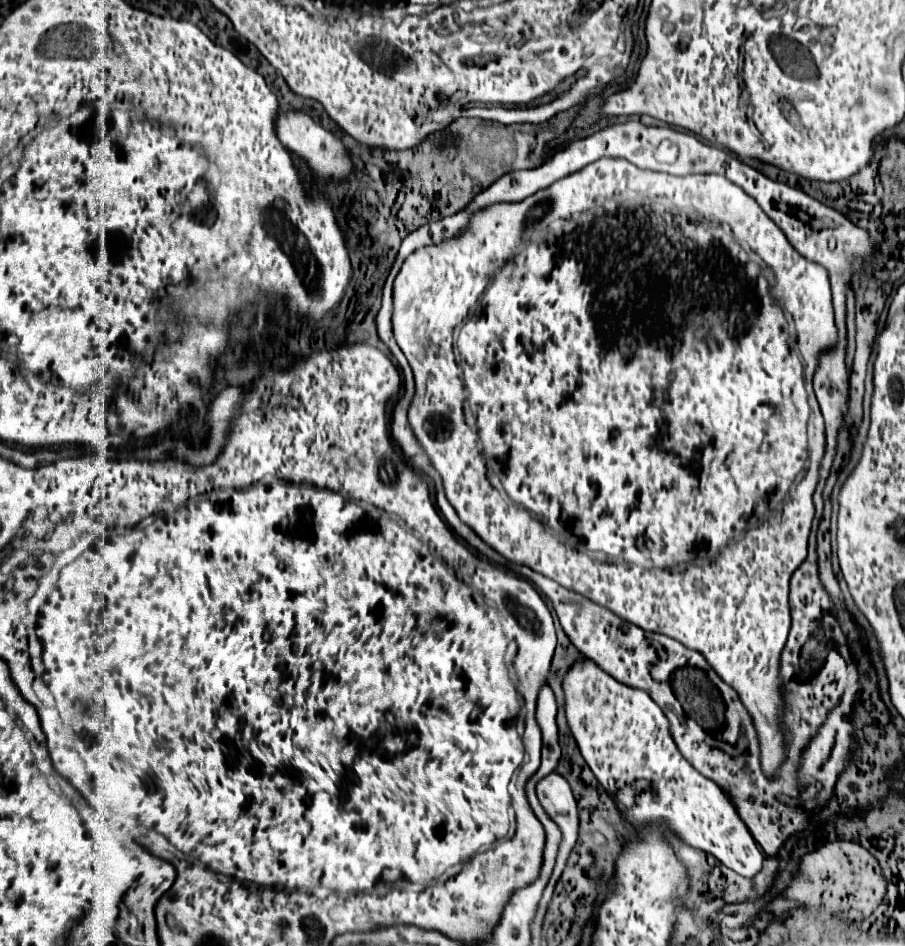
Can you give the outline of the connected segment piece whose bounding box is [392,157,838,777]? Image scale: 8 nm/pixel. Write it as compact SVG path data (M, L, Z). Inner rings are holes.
M604 157L554 181L550 187L536 191L520 203L490 205L482 209L480 215L474 215L456 237L414 251L404 261L394 281L392 325L394 337L416 379L416 395L408 411L410 425L432 465L442 475L446 497L458 517L508 561L526 565L536 573L554 579L562 587L578 591L640 629L664 633L688 649L700 651L720 679L738 693L758 735L762 773L774 777L786 757L788 745L788 731L782 721L786 703L780 681L780 655L792 623L788 579L808 555L808 535L814 519L812 497L825 452L824 419L812 380L820 355L834 349L838 343L828 271L802 257L762 207L726 177L696 173L676 177L658 171L642 171L624 159ZM758 259L772 269L772 285L762 275ZM462 321L464 325L458 335L456 357L452 333ZM790 347L800 353L802 363L792 357ZM462 365L466 365L466 379ZM458 373L462 373L460 397ZM466 399L470 405L474 403L476 429L466 425ZM486 459L494 465L500 477L499 480L495 476L495 487L486 479ZM806 463L809 463L808 473L804 473L800 480L800 473L806 471Z

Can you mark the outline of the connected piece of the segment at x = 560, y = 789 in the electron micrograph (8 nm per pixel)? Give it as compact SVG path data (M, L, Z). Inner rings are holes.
M552 773L552 777L544 777L536 789L538 789L542 807L562 829L560 853L558 853L556 869L554 869L554 877L552 877L552 881L556 881L562 875L566 861L578 839L578 825L580 825L578 803L574 799L574 793L572 793L568 781L558 773Z

